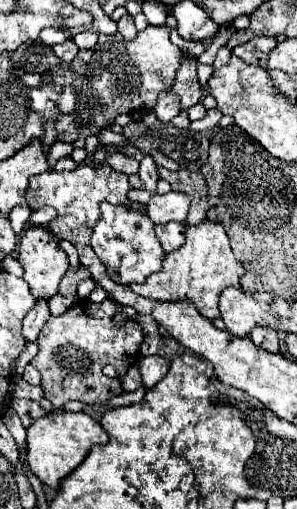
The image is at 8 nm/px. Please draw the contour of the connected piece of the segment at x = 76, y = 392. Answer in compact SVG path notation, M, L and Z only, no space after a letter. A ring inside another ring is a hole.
M106 298L102 304L94 304L90 300L76 300L72 308L68 308L62 316L52 316L36 344L38 354L30 360L30 364L42 374L42 390L44 398L48 398L54 408L62 408L70 400L80 400L84 404L108 404L108 400L122 394L122 376L128 372L132 364L138 362L138 348L144 340L144 332L136 320L128 318L124 324L114 320L122 308ZM110 364L116 370L116 376L104 376L102 368Z

